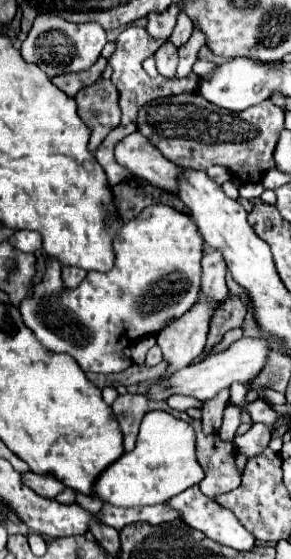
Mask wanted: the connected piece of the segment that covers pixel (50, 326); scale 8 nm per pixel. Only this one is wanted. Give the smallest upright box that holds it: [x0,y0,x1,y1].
[19,204,203,374]

